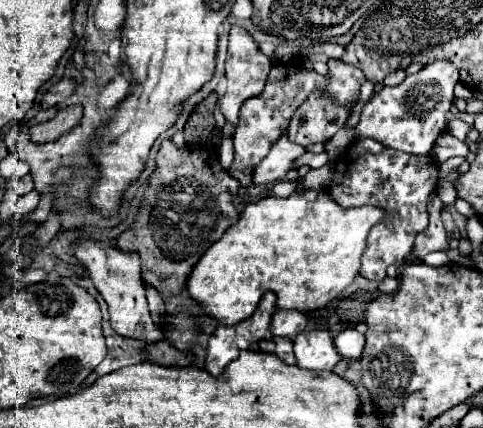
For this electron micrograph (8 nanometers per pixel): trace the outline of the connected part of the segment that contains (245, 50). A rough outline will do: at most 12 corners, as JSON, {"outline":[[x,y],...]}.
{"outline":[[245,29],[229,33],[221,111],[239,121],[263,91],[271,59]]}

